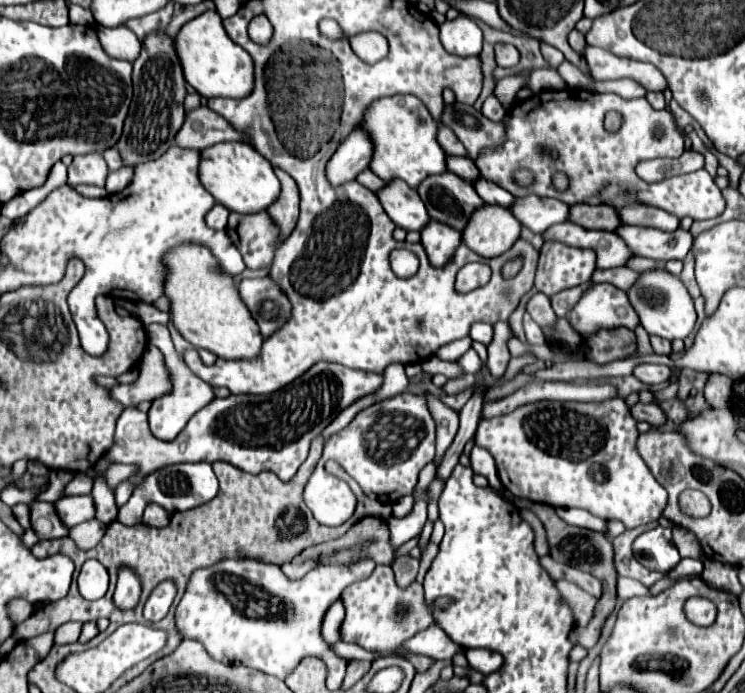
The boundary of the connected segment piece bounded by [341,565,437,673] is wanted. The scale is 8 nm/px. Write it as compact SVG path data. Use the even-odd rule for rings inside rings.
M377 565L369 579L349 585L341 593L341 599L347 609L347 615L341 623L341 639L345 643L357 643L365 651L371 651L379 657L403 657L413 663L417 673L425 673L427 669L431 669L431 665L435 663L433 657L415 655L415 653L401 653L401 647L407 639L415 637L417 633L425 631L431 625L437 625L437 621L433 621L433 611L429 609L429 605L425 605L425 593L423 593L421 583L413 581L413 585L409 585L409 589L401 589L395 583L395 575L393 575L391 567ZM397 603L405 603L409 607L409 613L401 621L393 613Z

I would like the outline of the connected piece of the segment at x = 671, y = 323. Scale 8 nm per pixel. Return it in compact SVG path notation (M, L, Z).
M655 267L649 271L643 271L637 281L627 289L627 297L635 309L635 313L641 319L641 325L647 329L649 335L659 335L669 341L673 339L685 339L693 327L697 313L693 309L693 299L683 285L683 281L669 273L665 267Z

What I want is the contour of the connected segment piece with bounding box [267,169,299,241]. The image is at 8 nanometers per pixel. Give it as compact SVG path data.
M273 169L277 179L281 181L281 193L273 205L269 205L267 213L273 217L273 221L281 227L281 241L289 237L289 233L297 225L299 217L299 189L297 183L283 171L283 169Z

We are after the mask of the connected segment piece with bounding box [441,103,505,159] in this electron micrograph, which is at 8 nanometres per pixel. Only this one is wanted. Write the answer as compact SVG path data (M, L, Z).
M463 103L447 105L441 121L455 131L465 149L469 149L471 159L477 157L477 153L481 153L485 145L497 145L497 141L505 137L501 121L489 121L483 113Z

